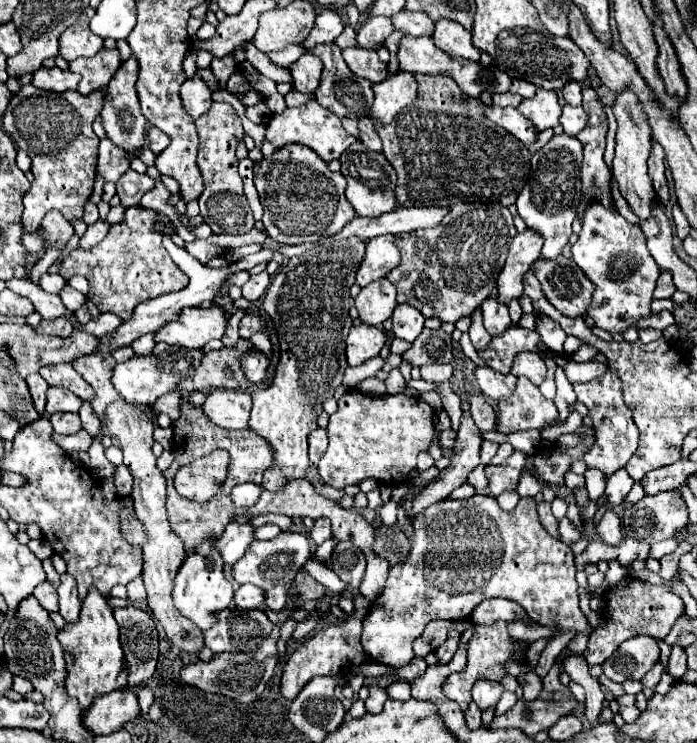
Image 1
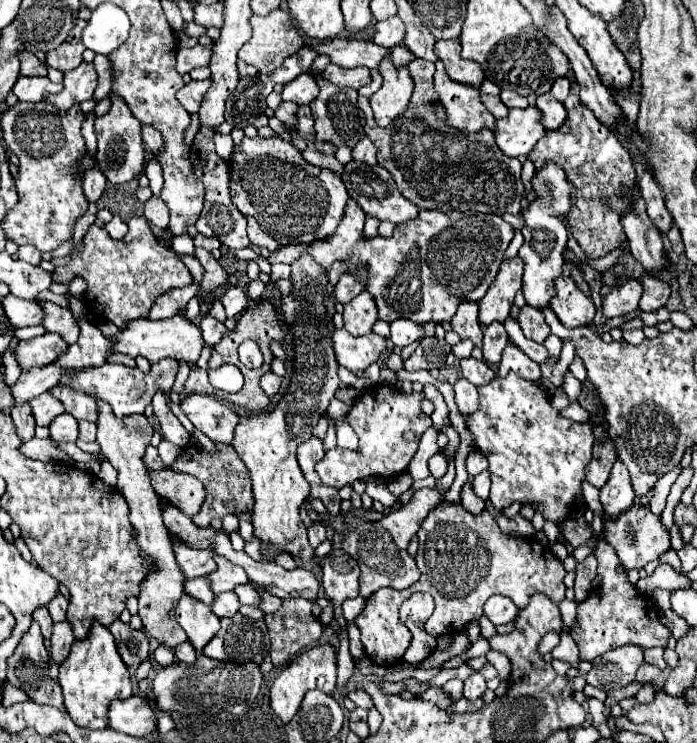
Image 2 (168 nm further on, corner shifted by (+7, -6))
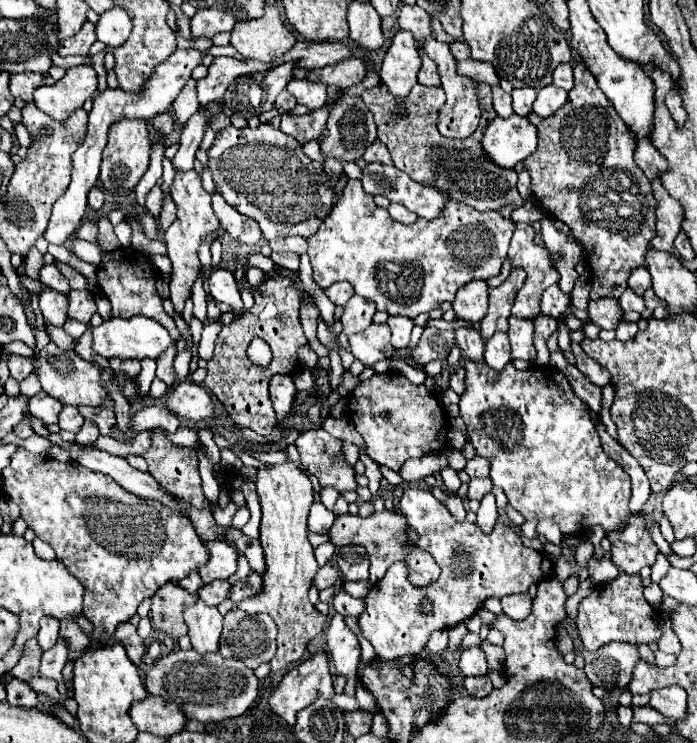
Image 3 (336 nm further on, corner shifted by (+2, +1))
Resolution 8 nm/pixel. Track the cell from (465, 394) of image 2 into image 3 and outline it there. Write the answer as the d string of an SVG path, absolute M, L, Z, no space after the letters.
M459 367L459 369L455 369L453 373L451 373L451 377L449 377L449 387L455 391L455 393L463 393L465 391L465 369L463 367Z

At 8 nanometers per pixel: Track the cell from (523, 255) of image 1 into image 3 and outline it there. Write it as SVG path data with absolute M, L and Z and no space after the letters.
M513 269L501 287L489 291L489 309L479 323L481 327L479 333L483 341L489 341L489 337L493 337L493 333L497 331L507 333L507 319L511 315L515 295L521 289L523 281L525 281L525 273L521 269Z

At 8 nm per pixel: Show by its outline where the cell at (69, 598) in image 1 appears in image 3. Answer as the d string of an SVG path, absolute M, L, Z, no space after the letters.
M59 639L55 643L53 649L45 651L43 657L41 657L41 667L39 667L39 675L45 677L45 679L53 679L53 681L61 681L63 677L63 667L67 663L67 653L69 653L69 647L63 639Z

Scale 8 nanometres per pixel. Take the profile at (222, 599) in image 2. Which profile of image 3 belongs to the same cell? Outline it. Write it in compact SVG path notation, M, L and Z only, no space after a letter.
M213 581L213 583L203 585L203 587L197 591L197 595L199 595L199 599L205 601L207 605L217 607L221 601L227 599L229 589L231 589L231 583L229 583L229 581Z

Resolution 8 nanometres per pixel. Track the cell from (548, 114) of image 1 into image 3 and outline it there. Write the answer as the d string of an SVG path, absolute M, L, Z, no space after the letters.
M515 113L507 119L495 117L481 139L481 147L485 151L485 157L491 159L495 165L503 167L503 169L513 169L519 161L527 159L535 149L537 149L537 129L533 125L529 125L531 121L527 117L517 117Z

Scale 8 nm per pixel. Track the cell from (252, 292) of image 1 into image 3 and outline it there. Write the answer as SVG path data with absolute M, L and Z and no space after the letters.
M211 269L209 277L207 277L207 283L209 283L209 291L211 291L215 301L227 303L233 309L243 309L239 287L237 287L237 281L235 281L231 271Z

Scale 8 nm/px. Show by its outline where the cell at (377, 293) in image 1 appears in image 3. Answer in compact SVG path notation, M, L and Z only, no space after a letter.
M353 295L349 299L349 303L345 305L345 311L341 315L341 325L343 325L343 333L345 335L353 335L363 331L365 327L371 325L375 313L375 305L367 299L363 299L361 295Z

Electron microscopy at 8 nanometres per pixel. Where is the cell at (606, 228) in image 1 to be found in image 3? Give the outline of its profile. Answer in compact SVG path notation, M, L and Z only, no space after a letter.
M625 289L623 291L623 295L619 297L619 303L621 303L621 309L623 311L637 311L637 313L641 313L645 309L643 297L635 295L631 289Z

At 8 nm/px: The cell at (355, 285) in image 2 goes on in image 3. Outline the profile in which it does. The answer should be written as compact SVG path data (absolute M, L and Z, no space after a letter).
M341 281L341 283L337 283L337 285L331 285L331 287L325 291L325 295L327 295L329 301L333 301L335 305L345 307L347 301L353 297L353 287L351 287L347 281Z

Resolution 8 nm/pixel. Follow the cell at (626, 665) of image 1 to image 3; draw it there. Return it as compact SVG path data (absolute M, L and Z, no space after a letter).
M611 643L603 645L593 653L585 653L585 673L595 687L605 687L607 691L615 687L625 687L631 681L633 665L639 653L635 645Z

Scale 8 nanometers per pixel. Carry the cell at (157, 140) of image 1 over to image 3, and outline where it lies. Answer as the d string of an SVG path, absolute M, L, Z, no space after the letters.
M171 111L159 113L159 115L155 115L155 119L153 119L153 127L169 135L169 133L173 131L173 121L175 121L175 119L173 119L173 113L171 113Z

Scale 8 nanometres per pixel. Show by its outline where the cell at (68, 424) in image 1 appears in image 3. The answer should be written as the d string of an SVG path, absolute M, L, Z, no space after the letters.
M65 405L65 407L61 409L61 415L59 415L59 427L61 427L63 431L79 433L83 421L85 421L85 419L81 417L81 413L79 413L77 407L73 407L73 405Z

